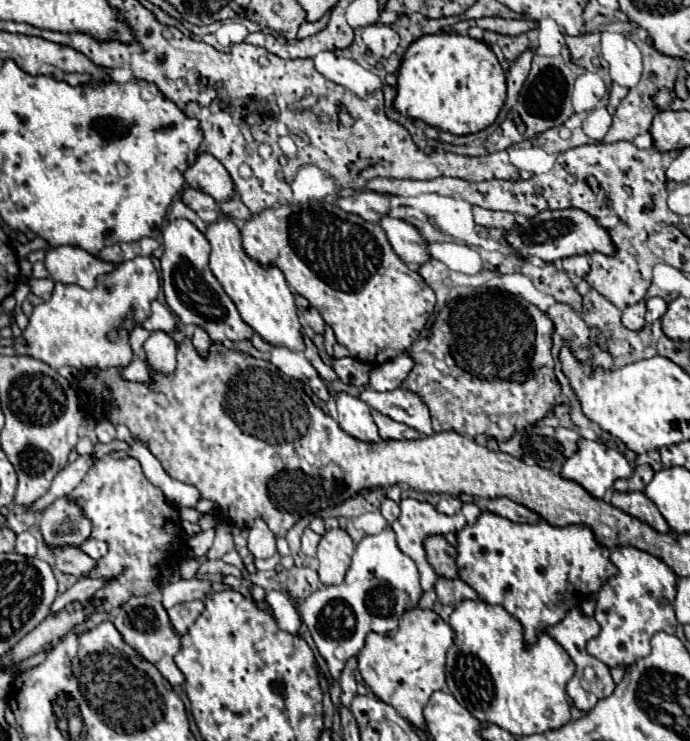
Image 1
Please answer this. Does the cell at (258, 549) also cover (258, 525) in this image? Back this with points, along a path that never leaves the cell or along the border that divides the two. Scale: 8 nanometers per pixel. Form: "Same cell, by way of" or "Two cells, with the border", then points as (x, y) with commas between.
Same cell, by way of (265, 536)

